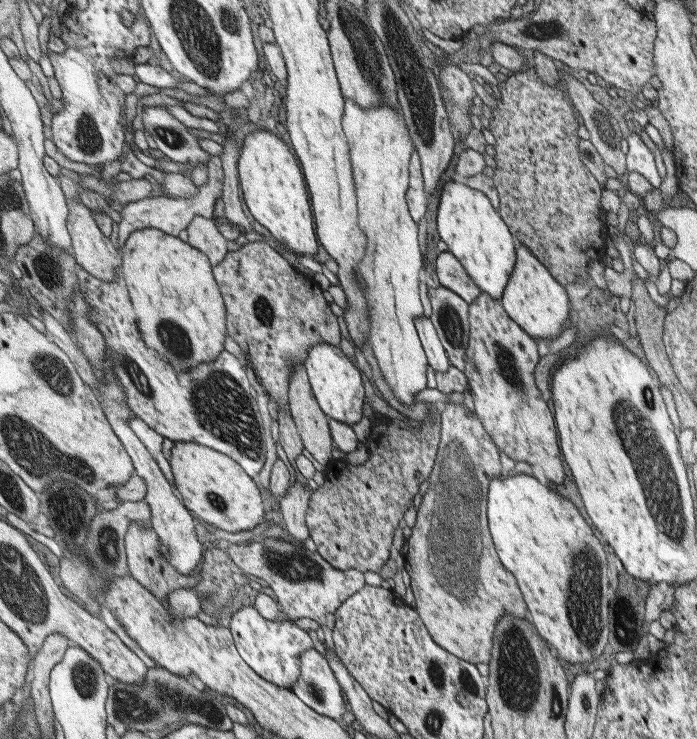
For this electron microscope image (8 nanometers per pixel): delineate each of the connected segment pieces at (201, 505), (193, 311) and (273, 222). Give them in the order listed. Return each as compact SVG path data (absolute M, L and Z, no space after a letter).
M176 442L170 463L182 501L203 521L233 533L253 530L264 522L265 504L257 479L239 461L199 443Z
M158 228L133 232L129 241L125 242L125 247L120 250L123 254L122 274L131 290L131 298L135 300L134 311L139 316L138 323L145 342L158 350L165 360L169 360L180 375L200 364L217 361L219 355L225 351L228 318L226 301L214 275L210 258L188 242Z
M252 131L244 139L238 165L244 200L257 222L293 253L301 256L317 254L320 242L308 182L292 146L277 132Z

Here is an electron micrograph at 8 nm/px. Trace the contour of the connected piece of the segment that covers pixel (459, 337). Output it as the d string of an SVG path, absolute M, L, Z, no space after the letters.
M439 286L425 303L431 307L429 320L434 326L449 364L459 371L464 368L464 354L468 343L469 325L467 303L457 294Z

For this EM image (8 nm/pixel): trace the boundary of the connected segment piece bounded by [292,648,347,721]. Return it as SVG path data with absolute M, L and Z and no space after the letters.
M310 648L302 654L302 676L294 684L292 691L305 704L314 708L323 716L341 720L347 712L343 703L342 684L337 680L330 661L317 650Z

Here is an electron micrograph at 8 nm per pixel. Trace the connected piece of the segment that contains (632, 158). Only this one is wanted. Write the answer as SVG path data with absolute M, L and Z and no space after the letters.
M629 133L625 138L628 142L627 153L625 153L626 170L631 172L638 172L652 188L659 188L659 182L661 179L657 175L655 169L655 163L653 163L653 155L645 144L639 139L639 135L636 133Z

